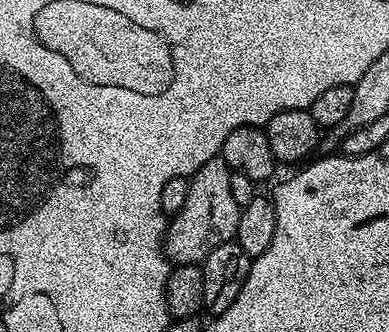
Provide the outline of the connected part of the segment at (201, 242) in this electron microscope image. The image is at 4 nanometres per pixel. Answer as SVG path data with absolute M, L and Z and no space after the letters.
M221 156L208 160L190 178L184 208L169 219L164 239L164 253L174 266L196 266L206 259L212 248L231 241L236 232L239 206L232 197L231 171Z

